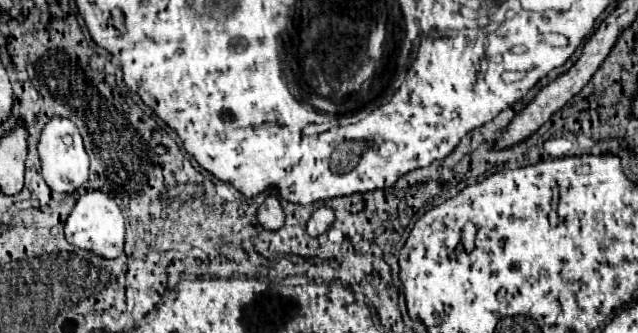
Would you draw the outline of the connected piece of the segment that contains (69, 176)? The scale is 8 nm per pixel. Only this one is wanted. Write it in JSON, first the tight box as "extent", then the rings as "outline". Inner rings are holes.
{"extent":[39,117,89,193],"outline":[[[53,117],[41,133],[39,139],[39,157],[41,157],[41,171],[43,171],[43,179],[47,181],[47,185],[53,191],[59,193],[73,193],[75,189],[79,189],[89,175],[89,155],[83,147],[83,139],[79,135],[79,129],[75,127],[73,121],[65,119],[65,117]]]}

